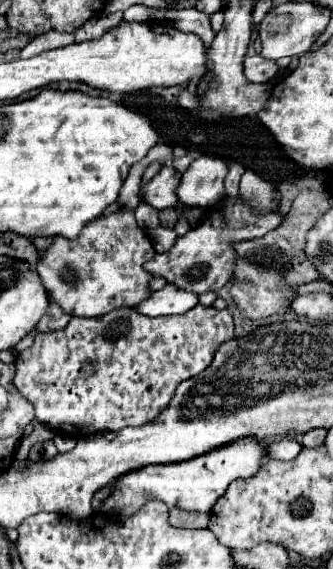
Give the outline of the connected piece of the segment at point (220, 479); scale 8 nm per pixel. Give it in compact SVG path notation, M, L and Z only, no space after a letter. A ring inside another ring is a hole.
M240 439L226 447L214 449L214 453L200 455L190 461L172 465L148 465L138 471L120 477L116 491L102 503L100 513L118 515L116 519L126 519L136 513L148 499L164 501L168 507L180 507L184 511L204 511L208 513L214 503L226 493L228 485L238 477L252 477L260 465L266 461L266 445L254 439Z

